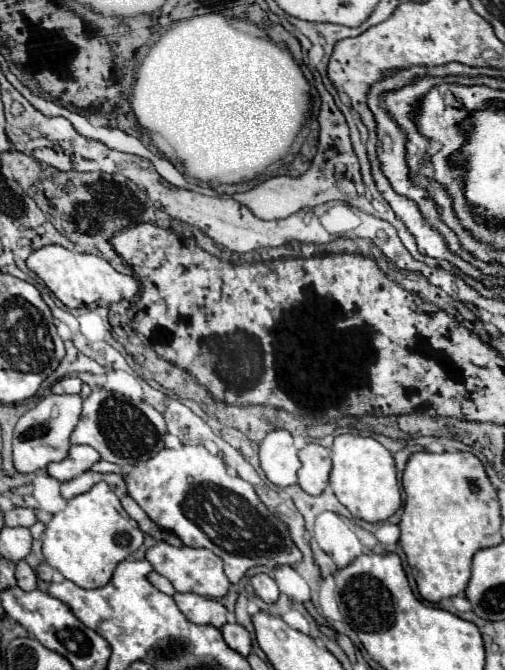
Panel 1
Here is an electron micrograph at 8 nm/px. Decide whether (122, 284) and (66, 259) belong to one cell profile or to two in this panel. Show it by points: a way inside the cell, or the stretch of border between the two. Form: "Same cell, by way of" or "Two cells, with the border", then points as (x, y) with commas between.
Same cell, by way of (95, 275)

